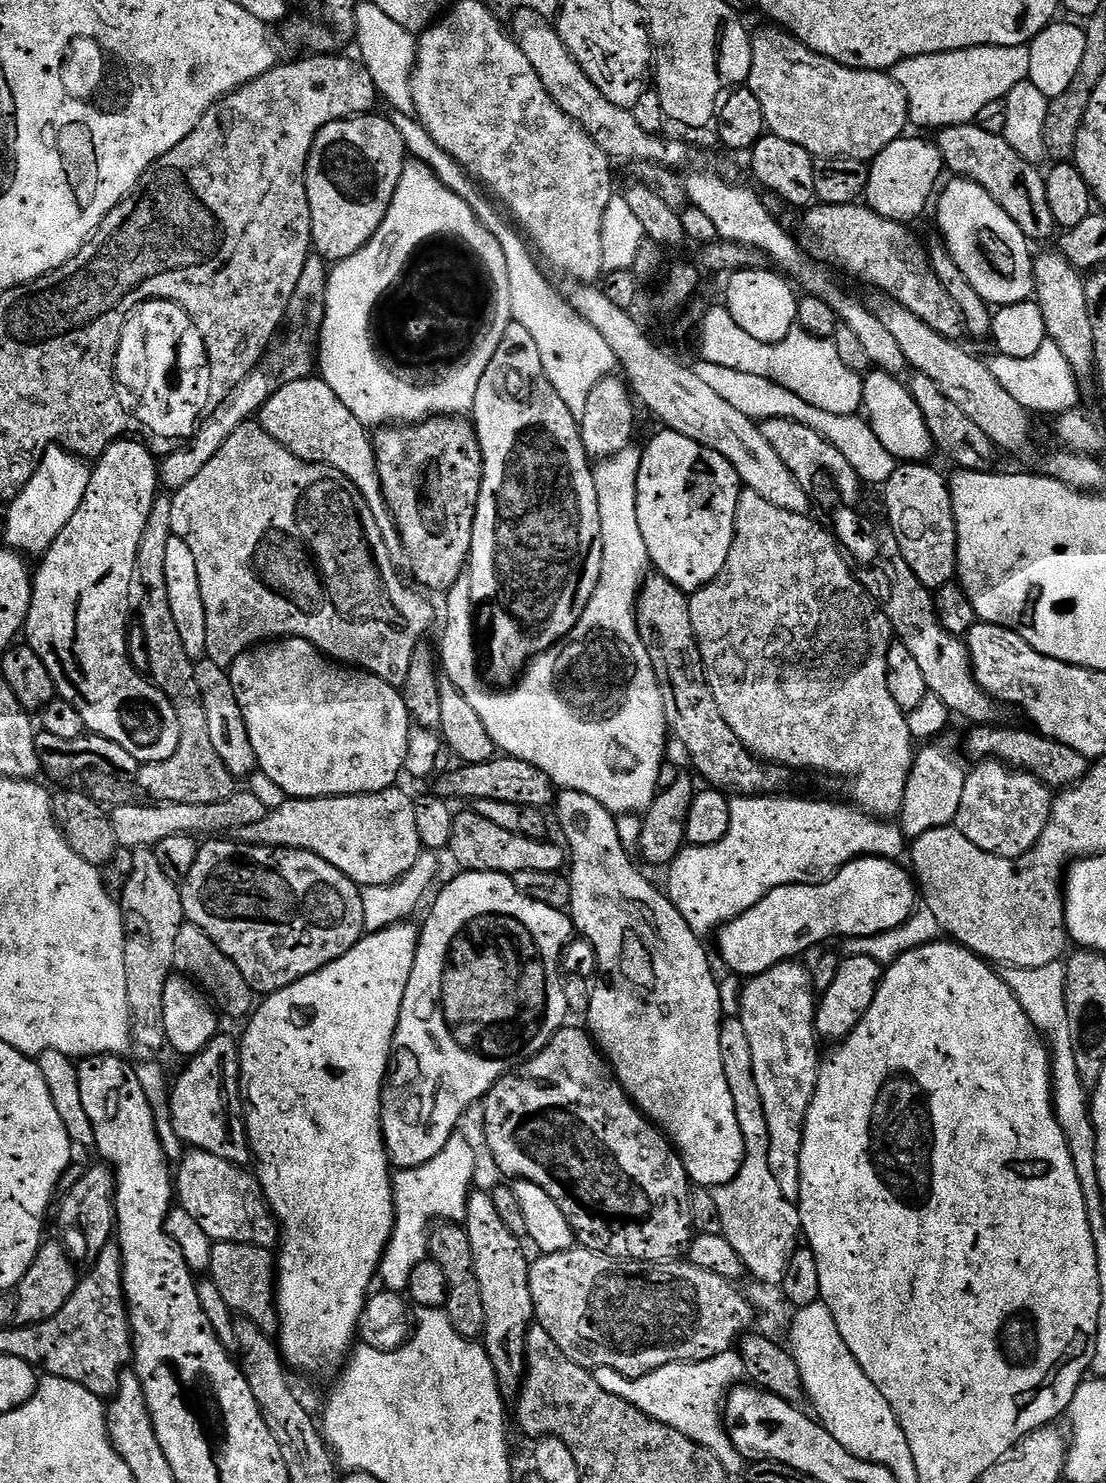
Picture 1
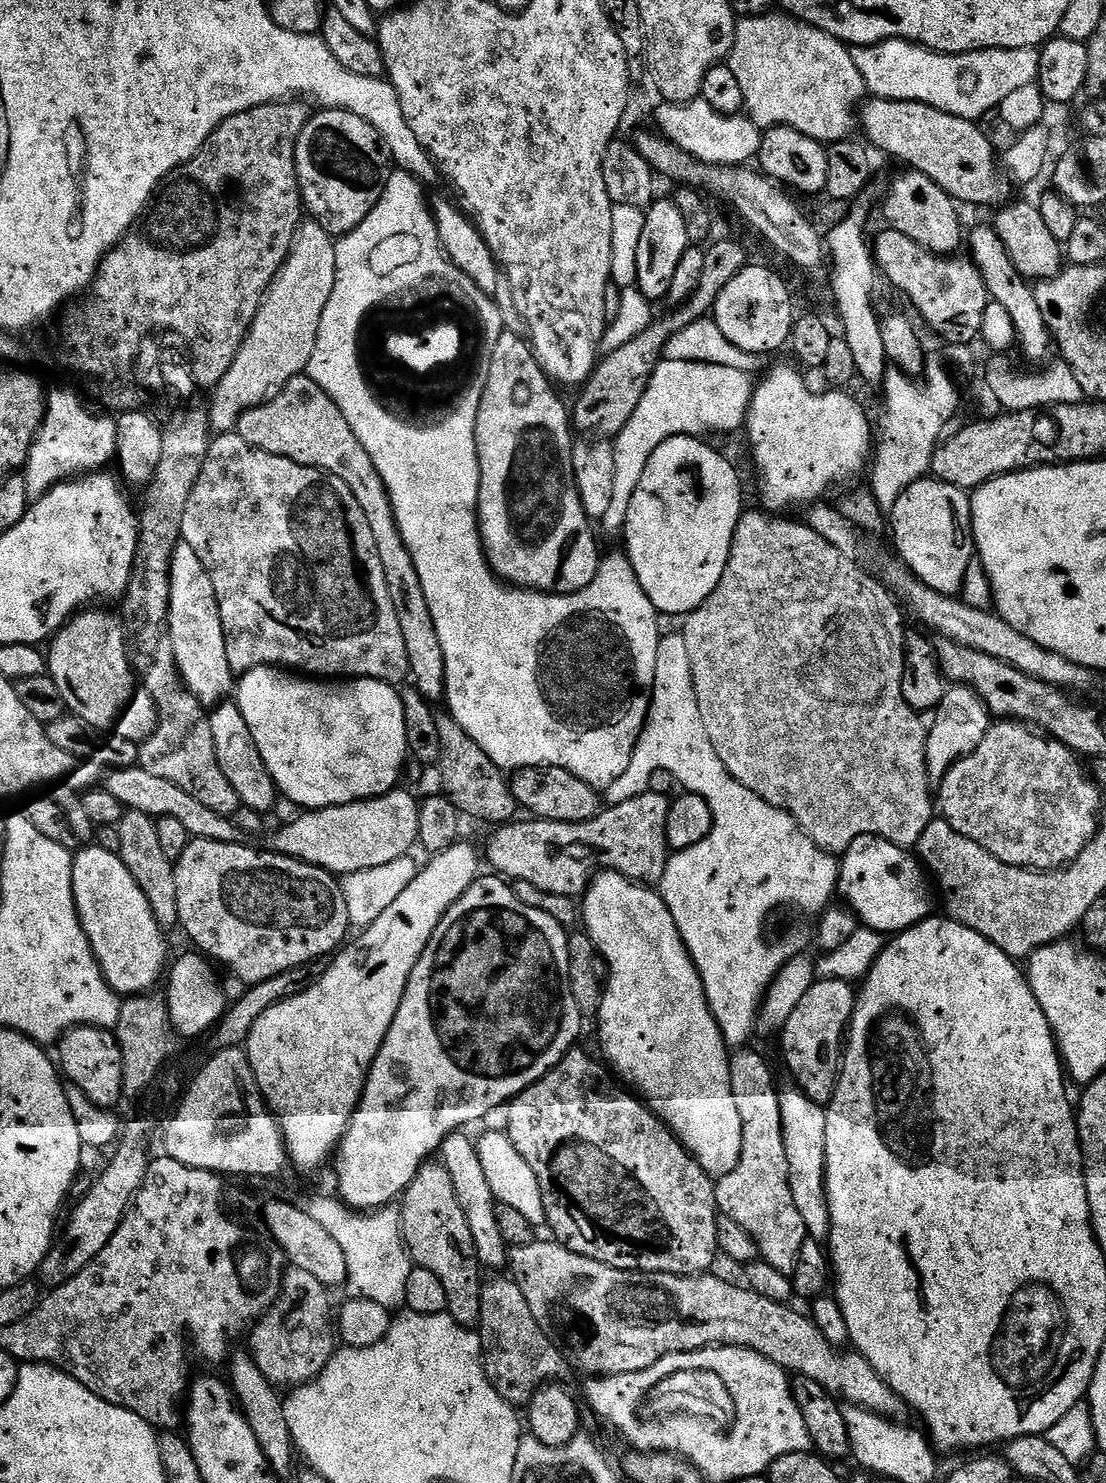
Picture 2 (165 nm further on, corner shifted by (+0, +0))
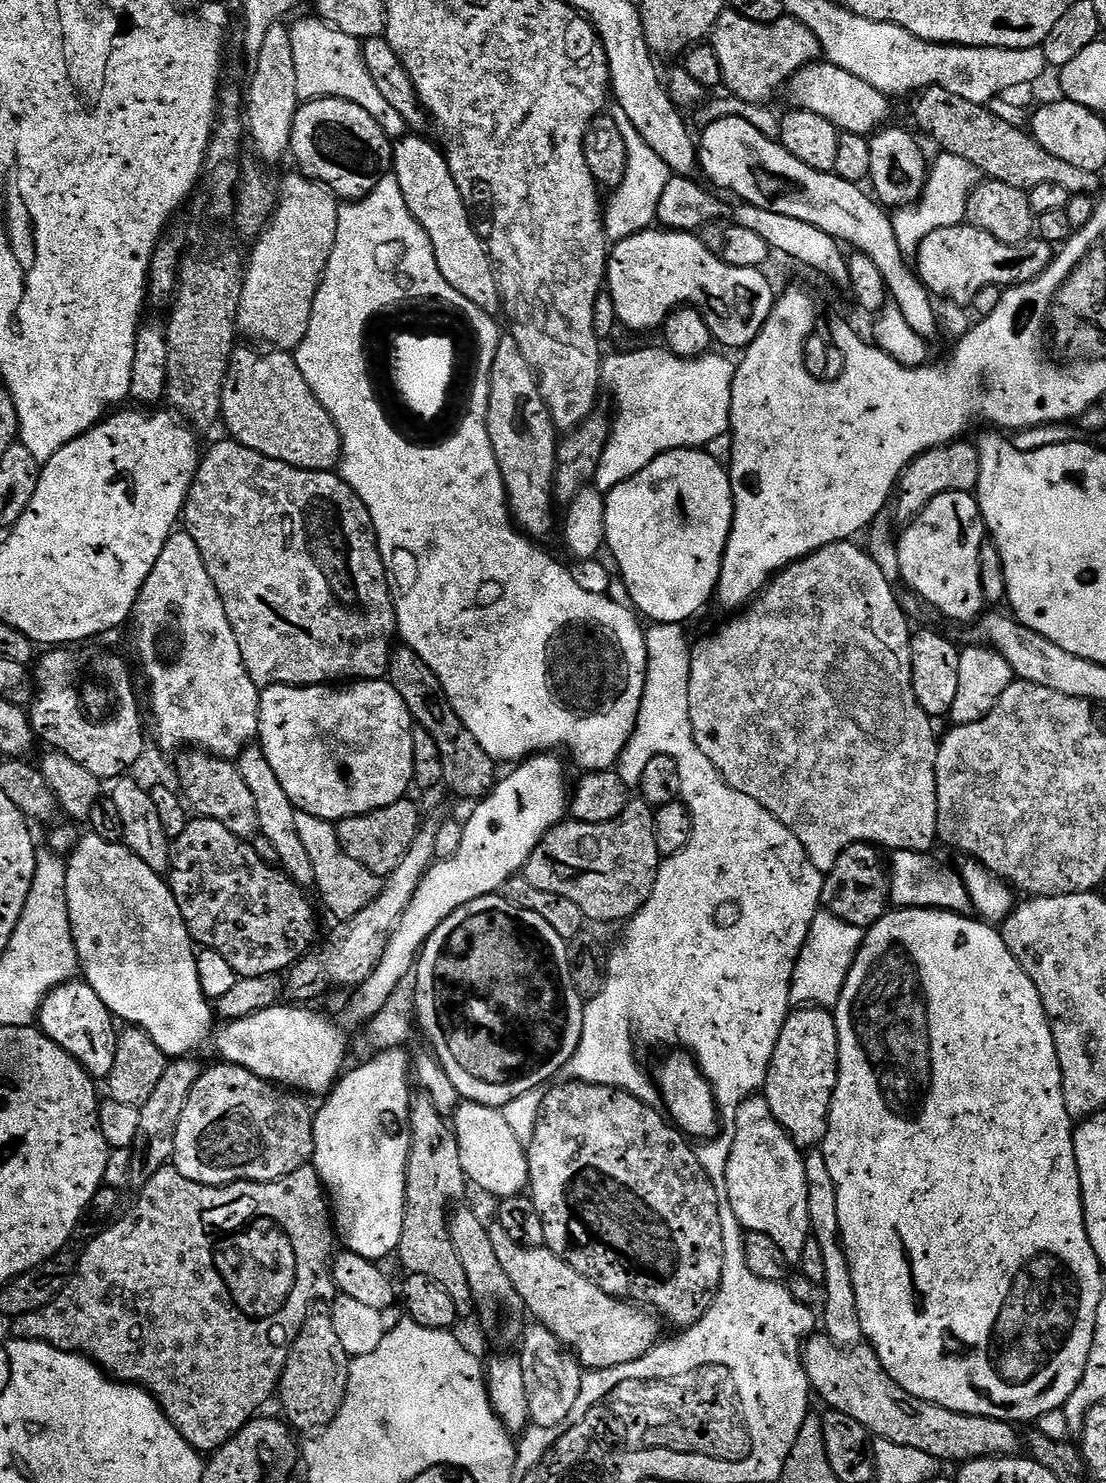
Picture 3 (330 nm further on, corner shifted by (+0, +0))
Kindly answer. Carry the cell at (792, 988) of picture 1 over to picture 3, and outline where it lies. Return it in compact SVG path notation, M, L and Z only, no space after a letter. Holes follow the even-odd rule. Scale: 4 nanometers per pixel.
M809 1151L804 1156L804 1165L806 1166L806 1186L812 1223L811 1239L816 1240L818 1246L822 1246L822 1259L826 1262L826 1278L822 1285L824 1289L822 1328L834 1343L853 1346L864 1340L864 1331L858 1314L858 1298L854 1294L850 1262L844 1253L844 1244L840 1241L838 1190L834 1190L834 1178L830 1178L830 1170L826 1170L826 1158L823 1151Z

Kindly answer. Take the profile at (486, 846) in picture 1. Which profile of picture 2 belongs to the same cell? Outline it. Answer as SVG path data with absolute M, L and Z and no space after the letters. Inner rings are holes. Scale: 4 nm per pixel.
M646 791L638 797L624 802L622 805L608 806L593 817L592 820L582 821L580 824L572 824L570 821L550 821L535 818L525 818L526 820L506 824L495 829L496 832L488 840L488 856L486 852L486 860L492 863L491 871L499 874L501 877L507 878L509 881L521 880L522 882L530 882L533 886L538 886L538 890L546 890L550 894L562 894L563 896L570 896L573 898L583 897L584 893L588 891L588 885L592 883L593 876L601 870L610 872L617 872L622 874L628 880L634 880L637 884L645 886L659 885L660 880L666 874L666 866L668 865L668 857L670 849L668 846L668 839L666 838L666 820L670 818L670 806L672 800L668 796L662 794L654 794L653 792Z

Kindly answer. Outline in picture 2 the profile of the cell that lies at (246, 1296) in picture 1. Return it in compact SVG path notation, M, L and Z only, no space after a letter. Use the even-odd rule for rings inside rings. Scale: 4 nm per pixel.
M294 1267L285 1271L284 1286L280 1289L276 1305L252 1325L247 1337L253 1361L270 1383L284 1390L308 1384L319 1376L338 1351L332 1296L330 1289L318 1282L314 1274L306 1274L306 1270Z

